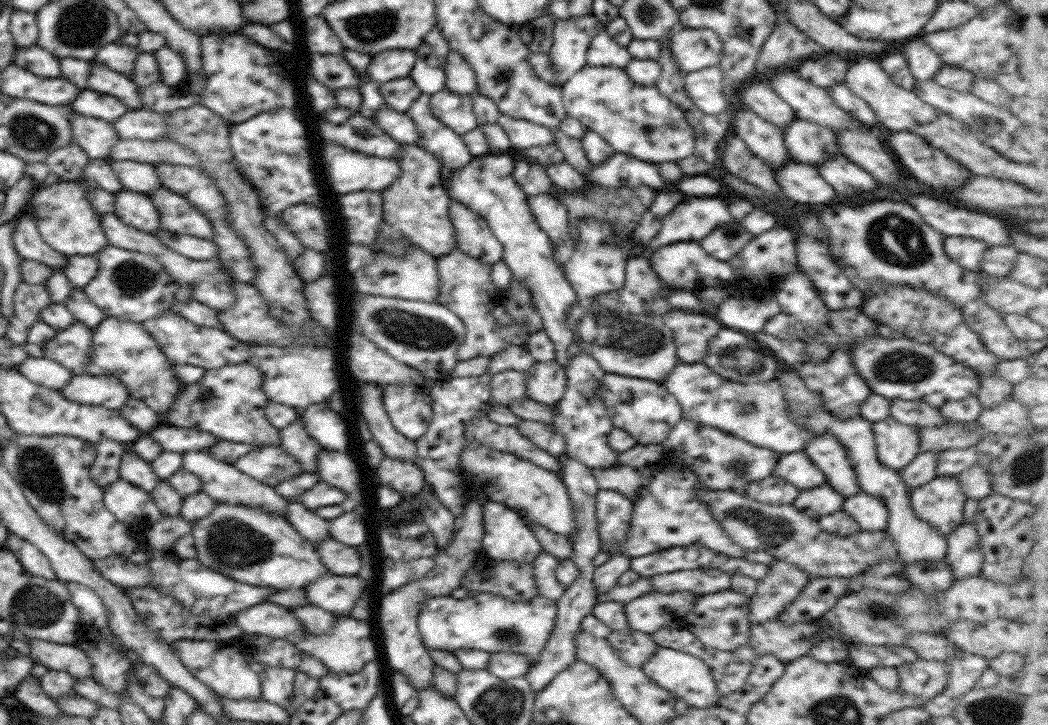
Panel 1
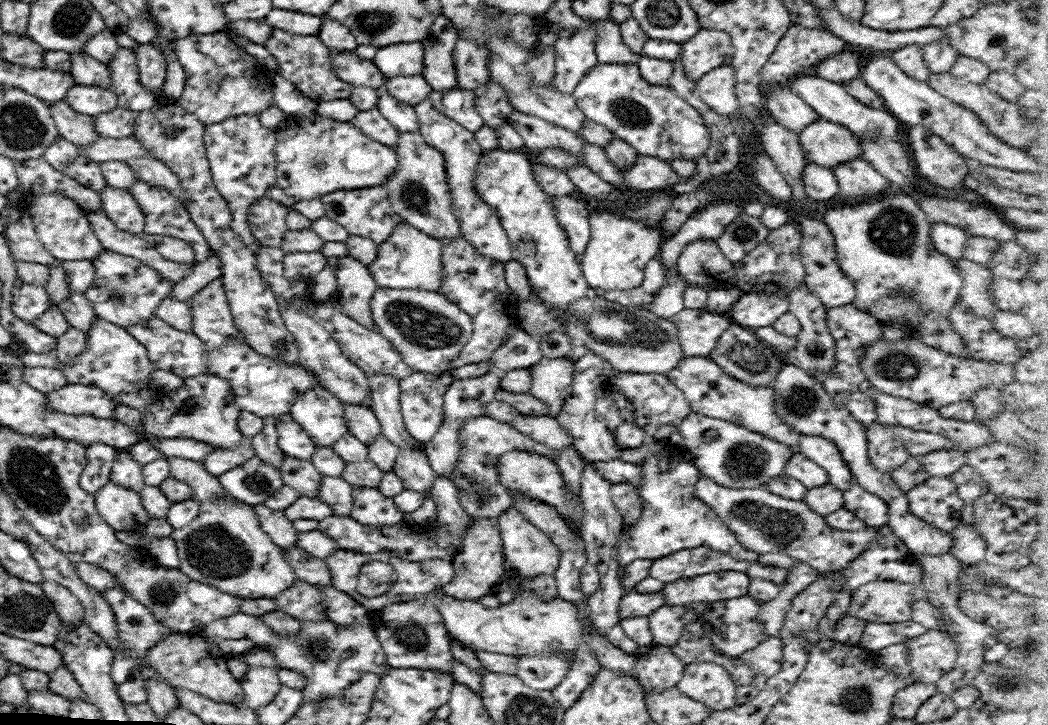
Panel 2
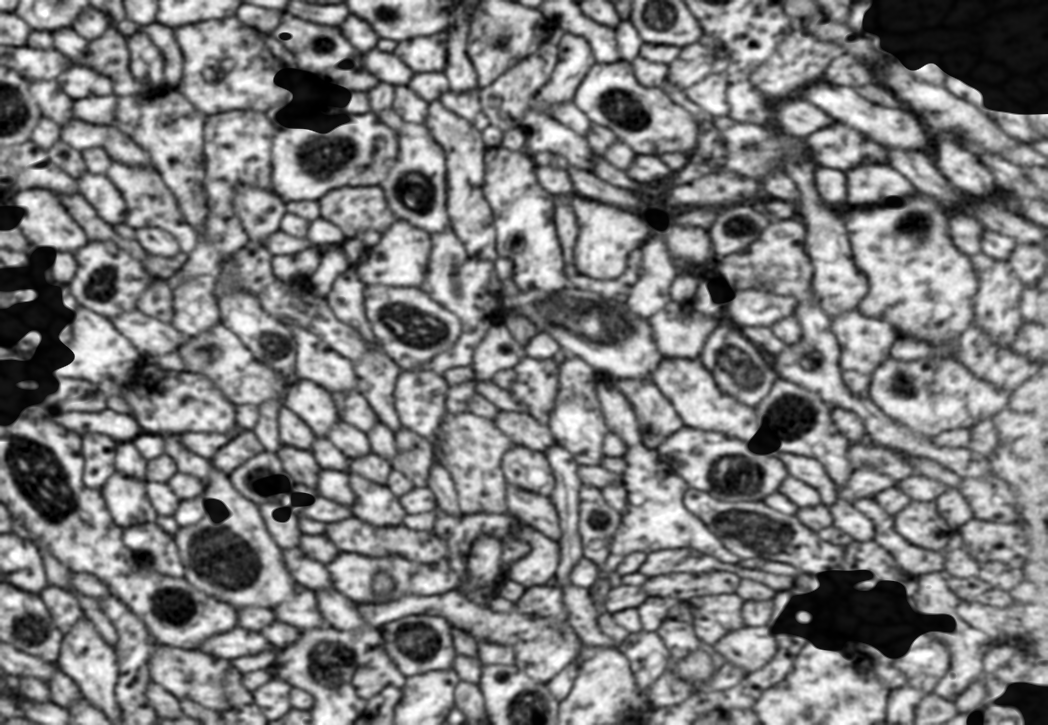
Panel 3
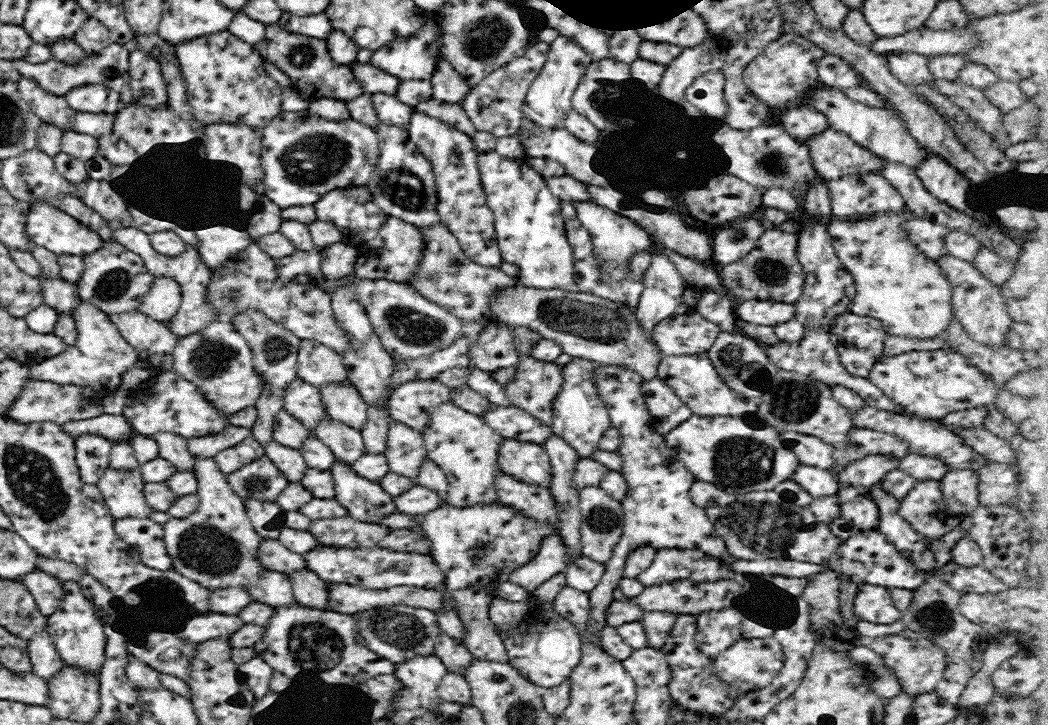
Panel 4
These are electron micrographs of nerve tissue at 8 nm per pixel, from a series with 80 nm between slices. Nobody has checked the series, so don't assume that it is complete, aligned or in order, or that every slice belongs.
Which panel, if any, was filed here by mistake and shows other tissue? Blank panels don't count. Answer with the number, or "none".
none

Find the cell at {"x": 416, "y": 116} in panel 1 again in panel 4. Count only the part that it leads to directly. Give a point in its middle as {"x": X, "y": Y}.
{"x": 461, "y": 205}

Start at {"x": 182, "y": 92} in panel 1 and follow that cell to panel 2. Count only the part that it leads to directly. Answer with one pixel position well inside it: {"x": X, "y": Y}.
{"x": 125, "y": 78}

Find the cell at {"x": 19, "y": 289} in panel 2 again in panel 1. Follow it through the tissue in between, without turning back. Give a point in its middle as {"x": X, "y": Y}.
{"x": 29, "y": 299}

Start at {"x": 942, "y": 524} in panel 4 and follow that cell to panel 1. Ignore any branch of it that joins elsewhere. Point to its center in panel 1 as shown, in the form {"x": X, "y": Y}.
{"x": 942, "y": 503}

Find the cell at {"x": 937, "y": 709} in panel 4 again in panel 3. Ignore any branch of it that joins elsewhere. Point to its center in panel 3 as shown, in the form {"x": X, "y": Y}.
{"x": 934, "y": 711}

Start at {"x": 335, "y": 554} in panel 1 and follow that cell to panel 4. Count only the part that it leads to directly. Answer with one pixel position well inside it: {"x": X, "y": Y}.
{"x": 276, "y": 558}

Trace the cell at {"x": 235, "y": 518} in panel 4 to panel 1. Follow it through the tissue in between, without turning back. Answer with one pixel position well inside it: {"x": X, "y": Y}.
{"x": 242, "y": 542}

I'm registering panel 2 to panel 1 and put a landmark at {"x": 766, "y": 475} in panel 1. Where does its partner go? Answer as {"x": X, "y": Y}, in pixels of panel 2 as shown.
{"x": 771, "y": 470}

